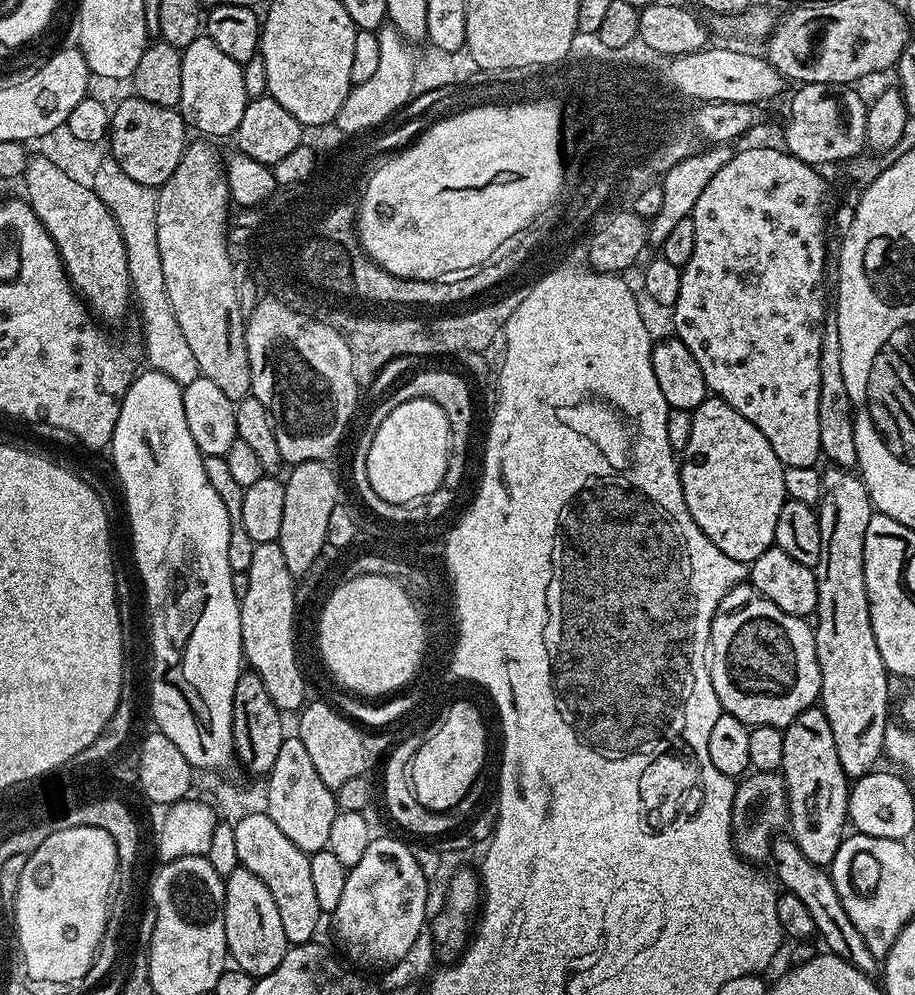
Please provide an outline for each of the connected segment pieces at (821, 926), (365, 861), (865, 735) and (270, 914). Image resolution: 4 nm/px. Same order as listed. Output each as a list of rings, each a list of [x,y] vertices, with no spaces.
[[[784,835],[775,841],[771,841],[771,863],[774,862],[774,872],[782,884],[781,889],[785,892],[793,894],[808,910],[810,918],[813,918],[816,932],[818,936],[822,936],[825,944],[828,946],[827,951],[831,955],[836,955],[843,960],[846,960],[848,963],[854,965],[858,971],[872,976],[875,975],[875,970],[877,973],[878,970],[878,958],[870,954],[870,950],[866,950],[866,944],[862,940],[862,936],[858,934],[858,930],[855,929],[854,924],[850,921],[850,918],[845,912],[845,907],[842,906],[841,900],[838,898],[837,891],[834,890],[834,884],[831,875],[825,870],[822,869],[819,865],[816,865],[800,850],[797,848],[796,841],[791,837]]]
[[[377,835],[372,838],[358,864],[347,869],[342,898],[339,899],[334,913],[336,936],[340,939],[345,954],[356,964],[395,966],[406,956],[414,940],[425,931],[427,884],[428,879],[419,869],[411,847],[407,848],[402,841],[395,840],[392,836]]]
[[[829,467],[829,472],[823,473],[824,495],[820,497],[818,505],[818,515],[820,518],[820,537],[822,538],[822,554],[820,555],[820,563],[815,569],[816,581],[818,582],[818,602],[814,613],[815,621],[814,631],[816,634],[816,661],[820,667],[820,698],[819,707],[823,708],[826,718],[830,722],[830,730],[834,730],[834,746],[838,750],[838,762],[842,762],[842,770],[849,778],[857,778],[871,773],[877,766],[876,759],[882,756],[884,751],[883,734],[890,725],[888,719],[888,680],[890,681],[890,673],[884,667],[882,662],[882,654],[878,654],[878,642],[874,638],[874,630],[870,622],[870,610],[868,609],[868,595],[866,594],[866,582],[864,581],[864,539],[866,538],[866,528],[870,526],[870,518],[874,511],[872,507],[872,499],[868,496],[868,491],[863,480],[859,475],[853,474],[848,470],[841,470],[839,467]]]
[[[239,866],[227,873],[224,882],[224,925],[226,926],[226,942],[231,963],[241,968],[246,974],[259,978],[270,974],[282,962],[288,953],[289,943],[286,930],[282,930],[282,918],[278,914],[278,906],[274,906],[274,898],[270,898],[270,890],[250,870]]]

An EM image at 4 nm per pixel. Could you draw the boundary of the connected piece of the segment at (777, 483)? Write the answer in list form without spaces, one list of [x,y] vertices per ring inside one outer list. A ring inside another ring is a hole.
[[[709,398],[692,412],[692,425],[688,444],[679,461],[682,494],[692,515],[692,521],[722,552],[739,564],[751,565],[767,548],[773,547],[778,526],[778,514],[786,499],[784,470],[778,454],[770,442],[742,414],[738,414],[726,401]]]

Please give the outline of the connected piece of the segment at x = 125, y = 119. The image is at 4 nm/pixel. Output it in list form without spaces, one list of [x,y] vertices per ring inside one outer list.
[[[138,95],[122,102],[110,112],[110,154],[122,166],[134,182],[147,188],[159,189],[174,174],[184,149],[190,140],[190,132],[176,108],[166,108],[144,101]]]

